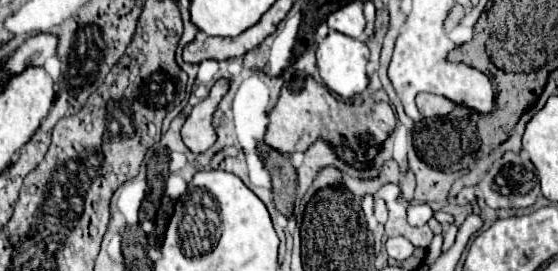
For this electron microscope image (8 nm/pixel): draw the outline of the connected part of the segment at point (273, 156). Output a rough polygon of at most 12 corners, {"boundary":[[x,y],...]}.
{"boundary":[[265,144],[257,154],[273,180],[277,210],[291,218],[297,174],[287,154]]}

